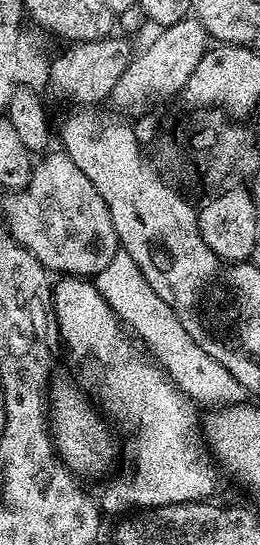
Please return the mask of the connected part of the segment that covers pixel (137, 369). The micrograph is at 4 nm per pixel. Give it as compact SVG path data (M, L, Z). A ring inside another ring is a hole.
M58 276L53 285L53 310L63 353L69 356L70 363L77 368L76 380L92 394L106 418L114 417L119 424L137 429L137 462L122 477L110 476L104 482L106 485L102 487L99 496L100 512L105 515L125 515L130 511L157 509L161 505L178 505L212 498L212 493L217 489L219 469L203 440L199 413L197 417L198 406L177 388L176 381L168 372L164 373L159 366L152 365L145 358L146 350L132 336L125 337L123 322L117 318L115 311L111 311L107 299L99 295L96 284L80 276Z

